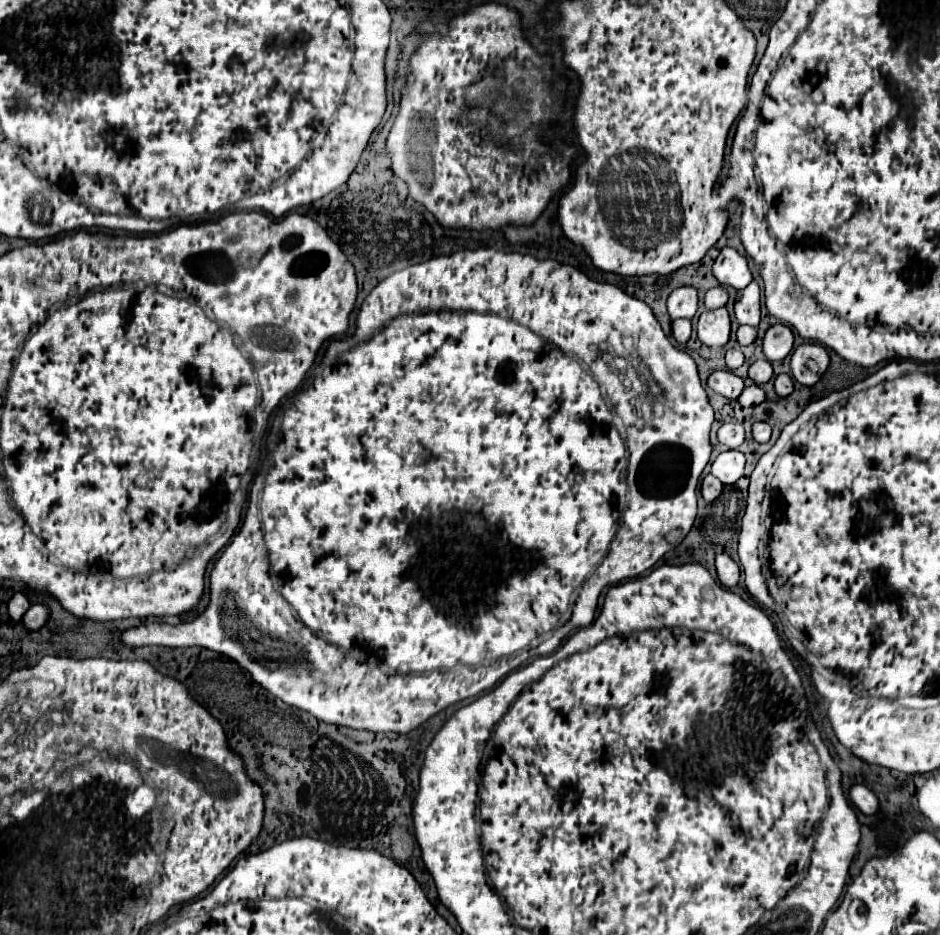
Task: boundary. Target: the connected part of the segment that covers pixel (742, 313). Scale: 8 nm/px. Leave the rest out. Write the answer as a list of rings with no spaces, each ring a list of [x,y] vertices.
[[[752,281],[748,287],[736,293],[734,315],[740,325],[758,325],[760,323],[760,289],[758,283]]]

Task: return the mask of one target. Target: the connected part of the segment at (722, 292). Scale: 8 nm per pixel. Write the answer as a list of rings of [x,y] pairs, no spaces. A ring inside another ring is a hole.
[[[714,287],[710,289],[706,295],[704,295],[704,305],[706,309],[718,309],[718,307],[724,307],[728,301],[728,293],[724,287]]]

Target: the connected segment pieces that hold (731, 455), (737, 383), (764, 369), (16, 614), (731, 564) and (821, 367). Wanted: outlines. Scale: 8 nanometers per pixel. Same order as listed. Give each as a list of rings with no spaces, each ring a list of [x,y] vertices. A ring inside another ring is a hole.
[[[738,449],[722,451],[714,459],[710,473],[718,477],[724,485],[734,485],[744,475],[744,453],[740,453]]]
[[[724,369],[724,371],[714,371],[708,377],[708,387],[728,399],[736,399],[744,389],[744,381],[742,381],[742,377]]]
[[[762,359],[762,361],[754,361],[748,369],[748,377],[754,381],[754,383],[766,383],[770,377],[772,377],[772,365],[770,361]]]
[[[16,593],[10,601],[8,601],[8,615],[12,621],[20,621],[22,615],[28,611],[30,607],[30,601],[24,593]]]
[[[716,555],[716,573],[724,587],[734,587],[740,577],[740,567],[728,555]]]
[[[804,343],[796,347],[790,359],[792,377],[802,385],[814,385],[830,363],[826,349],[818,343]]]

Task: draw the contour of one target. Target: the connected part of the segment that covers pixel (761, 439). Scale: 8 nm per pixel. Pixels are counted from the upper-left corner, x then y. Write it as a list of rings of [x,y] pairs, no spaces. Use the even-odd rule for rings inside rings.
[[[758,421],[758,423],[752,425],[752,437],[754,437],[754,441],[758,441],[758,443],[766,443],[766,441],[770,439],[770,433],[772,433],[772,429],[770,429],[770,425],[764,423],[764,421]]]

